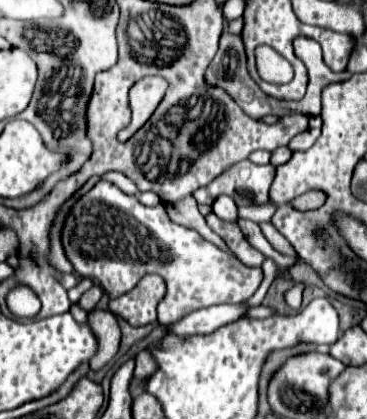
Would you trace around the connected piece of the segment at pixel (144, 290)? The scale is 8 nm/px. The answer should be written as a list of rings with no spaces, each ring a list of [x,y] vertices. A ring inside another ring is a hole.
[[[145,275],[131,291],[115,301],[109,301],[109,309],[133,327],[155,323],[157,303],[163,299],[163,289],[163,279],[157,275]]]

